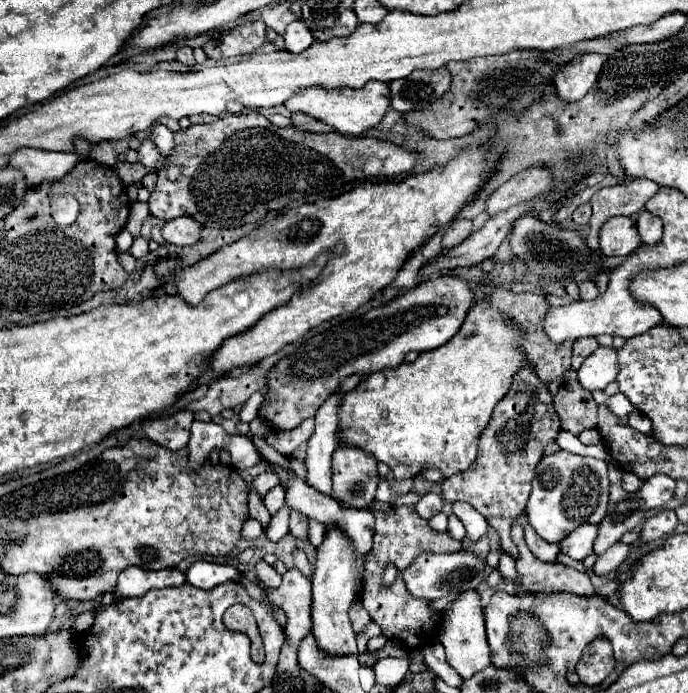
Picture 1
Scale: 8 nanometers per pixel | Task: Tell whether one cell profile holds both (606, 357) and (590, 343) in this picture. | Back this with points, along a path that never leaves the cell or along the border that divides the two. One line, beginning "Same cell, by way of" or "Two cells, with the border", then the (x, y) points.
Two cells, with the border (577, 371), (584, 363), (584, 360), (601, 345)

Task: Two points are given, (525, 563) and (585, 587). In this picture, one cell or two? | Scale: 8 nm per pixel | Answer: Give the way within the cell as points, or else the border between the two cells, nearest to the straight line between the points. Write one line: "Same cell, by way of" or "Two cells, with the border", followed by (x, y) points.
Same cell, by way of (550, 575), (560, 580)

